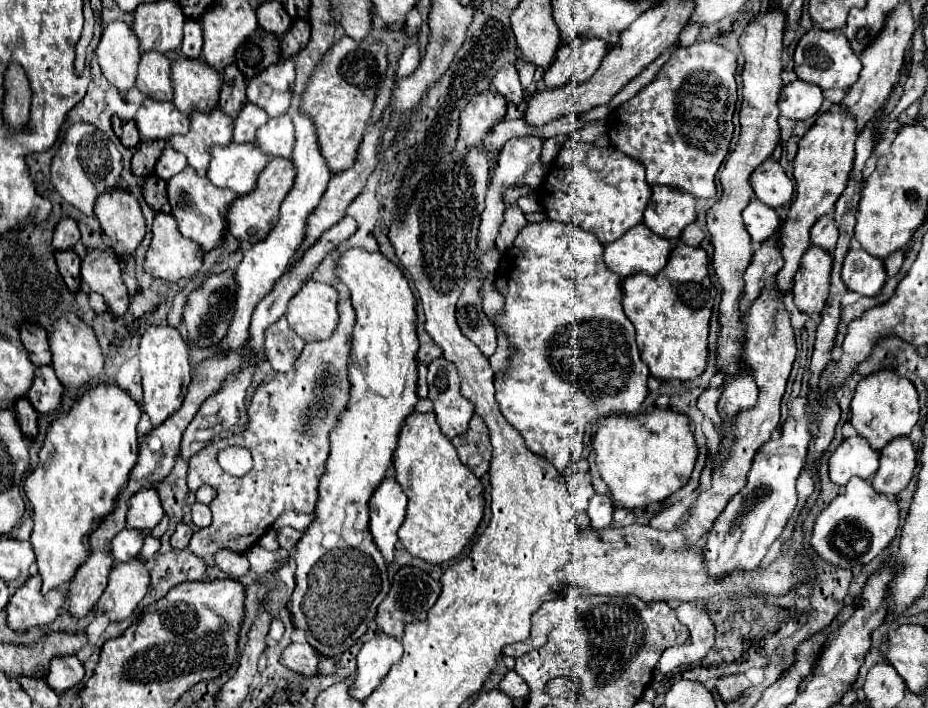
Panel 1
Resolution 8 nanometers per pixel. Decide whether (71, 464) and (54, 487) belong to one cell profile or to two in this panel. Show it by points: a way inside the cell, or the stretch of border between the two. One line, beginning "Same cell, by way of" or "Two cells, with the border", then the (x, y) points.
Same cell, by way of (54, 485)

